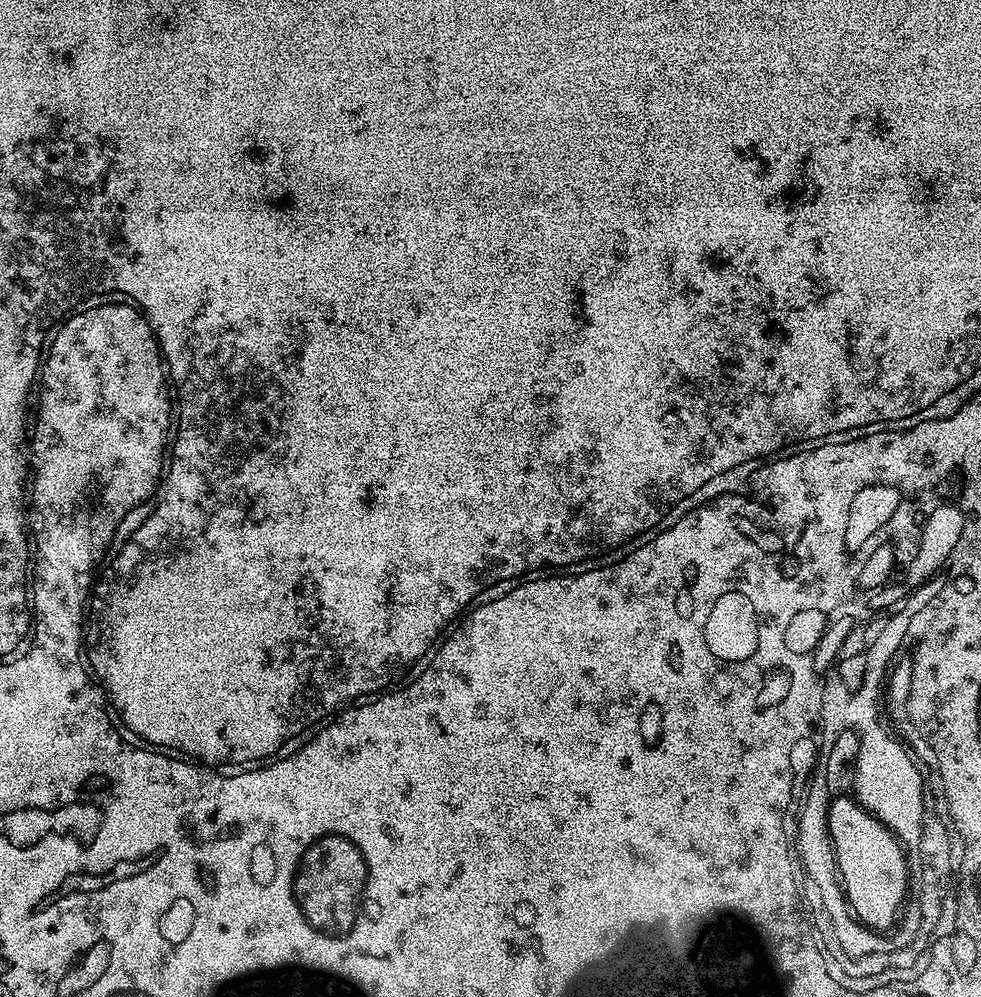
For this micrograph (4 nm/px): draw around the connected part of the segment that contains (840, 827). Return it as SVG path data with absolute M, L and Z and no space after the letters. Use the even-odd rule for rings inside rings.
M848 800L834 802L836 808L832 808L832 855L836 858L837 873L842 877L842 891L849 909L867 928L891 929L897 923L896 915L899 912L901 915L908 895L906 853L885 821L879 820L858 804L848 804Z

